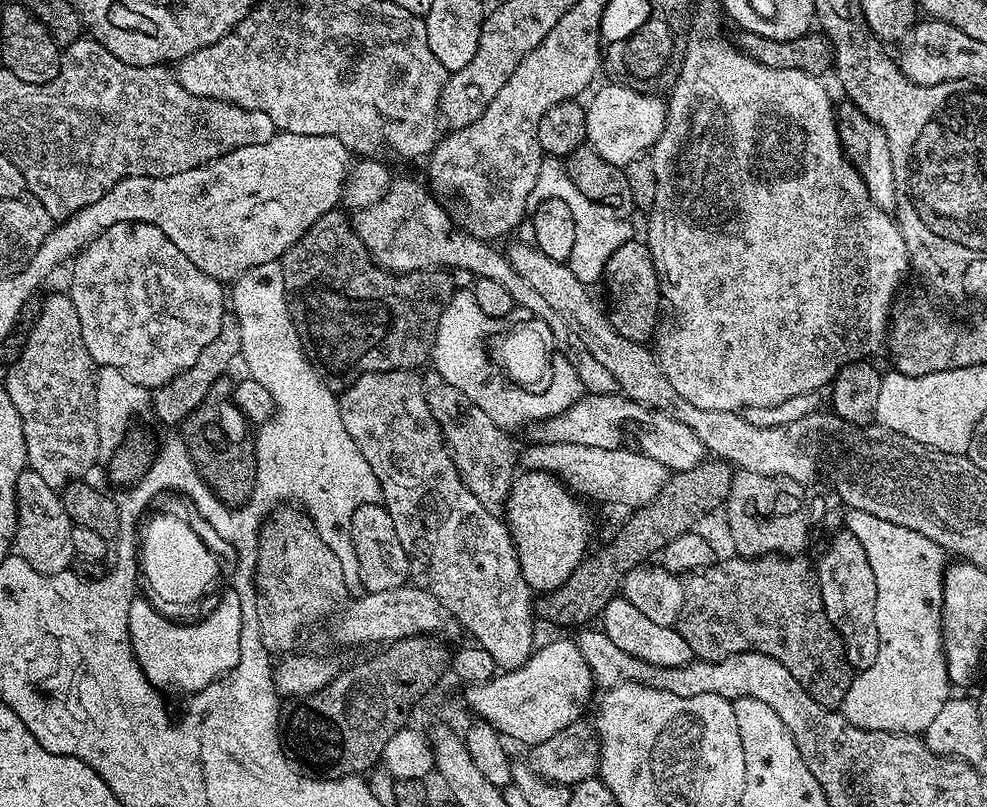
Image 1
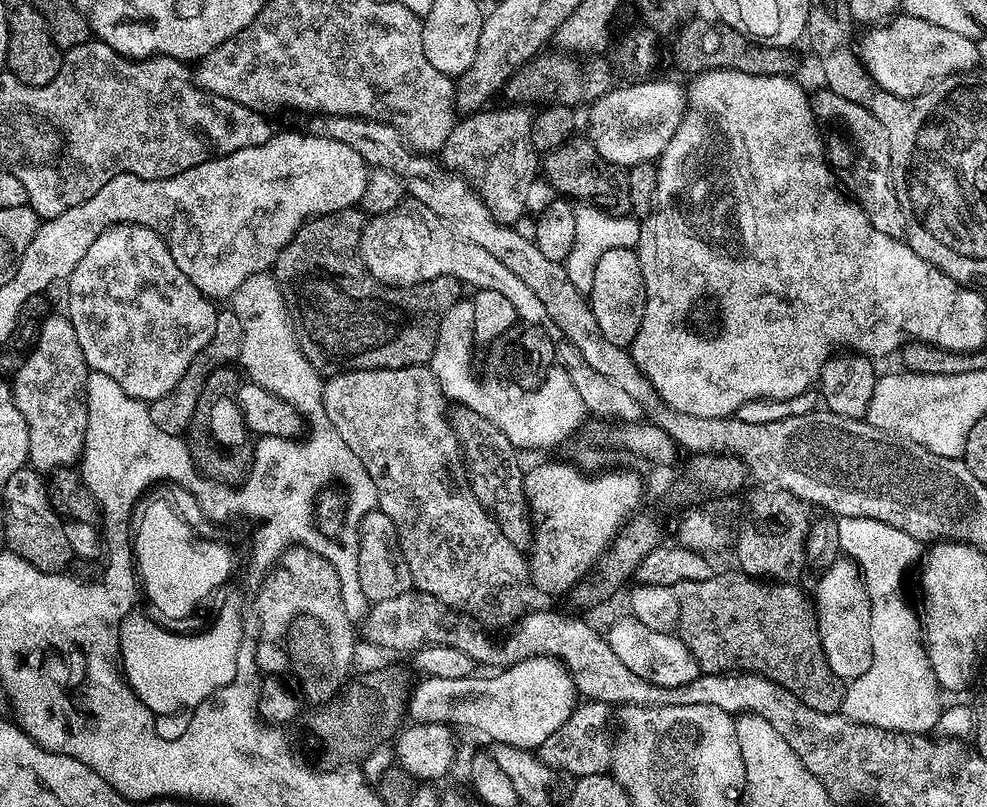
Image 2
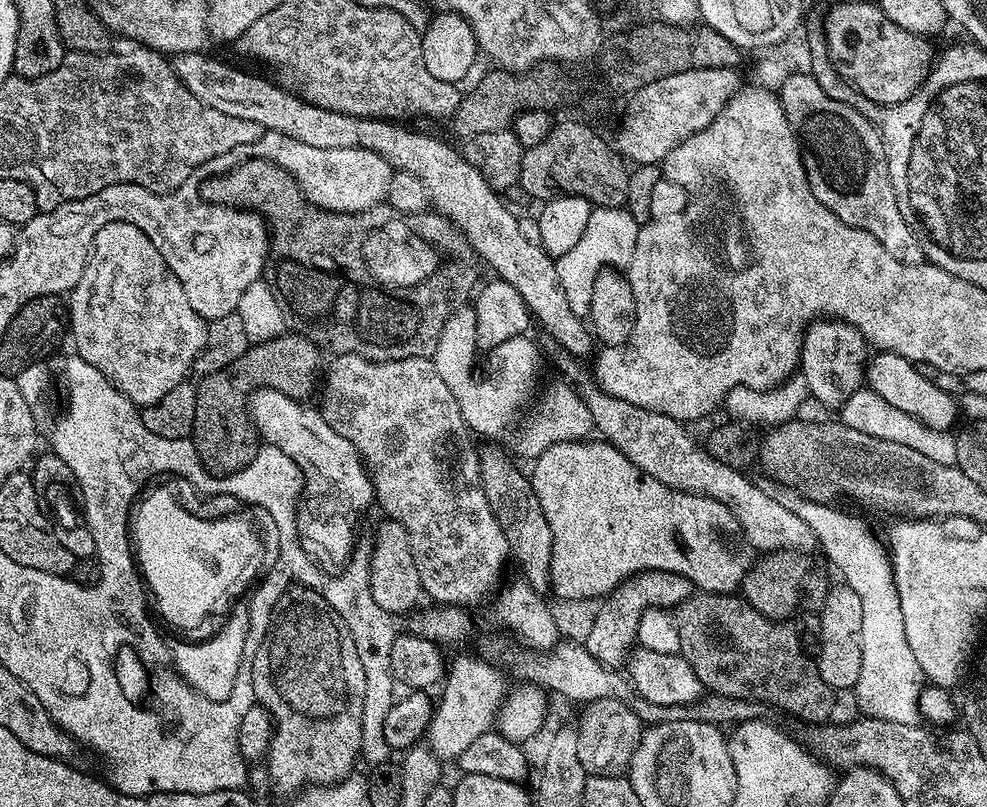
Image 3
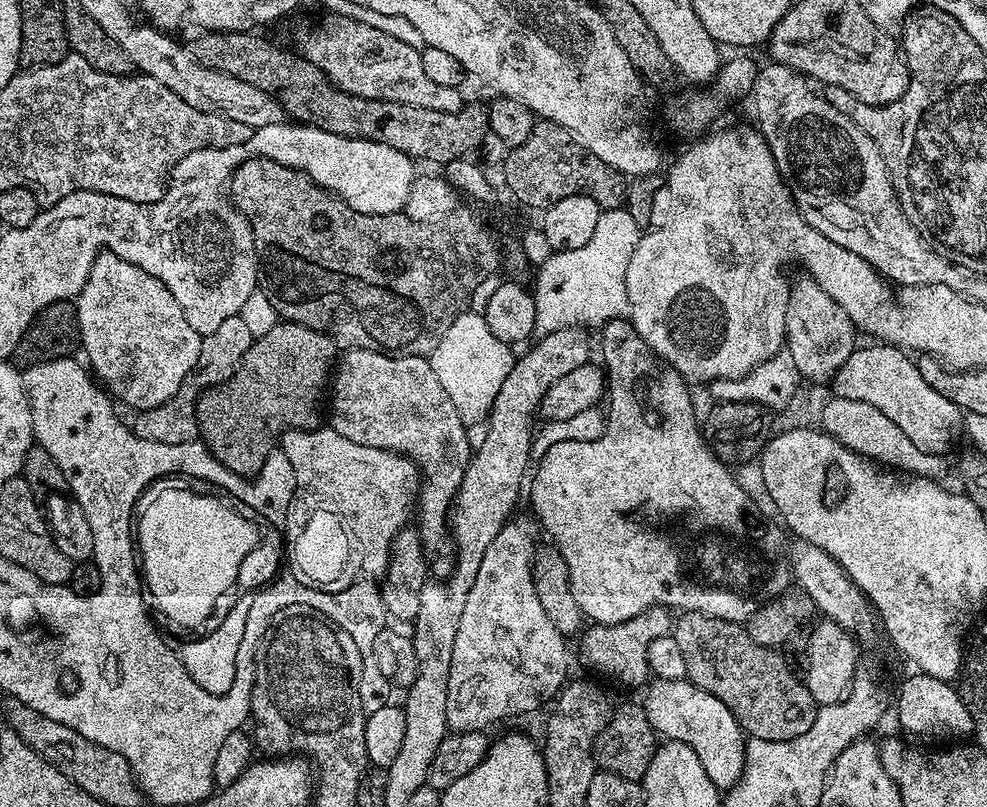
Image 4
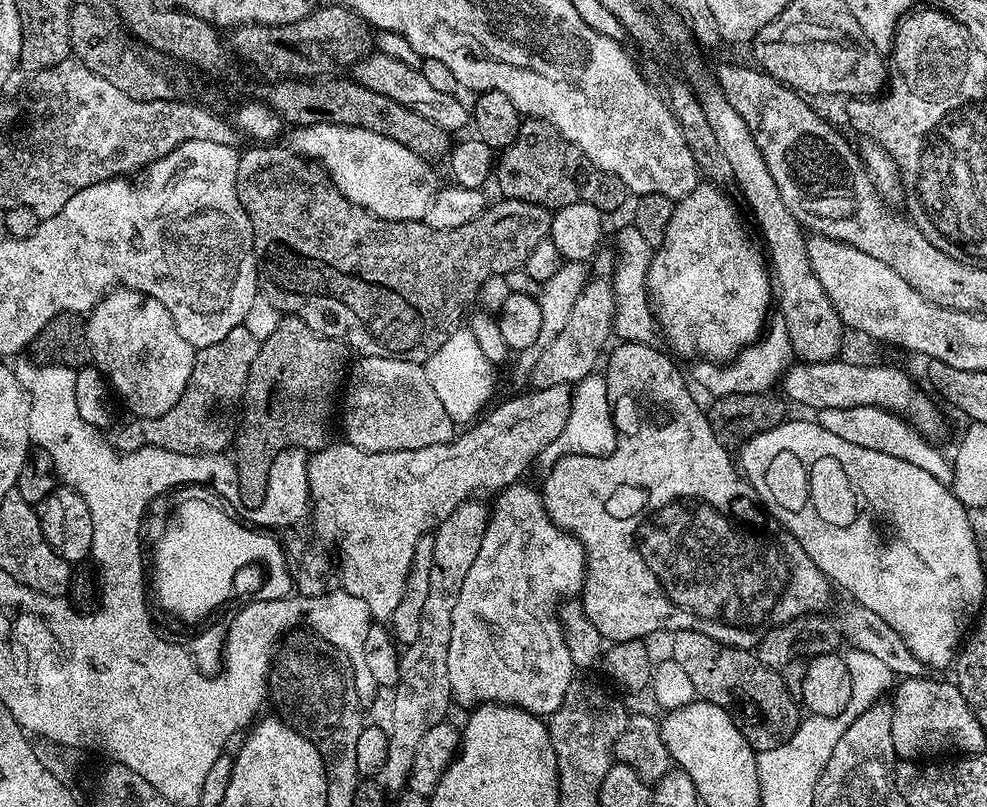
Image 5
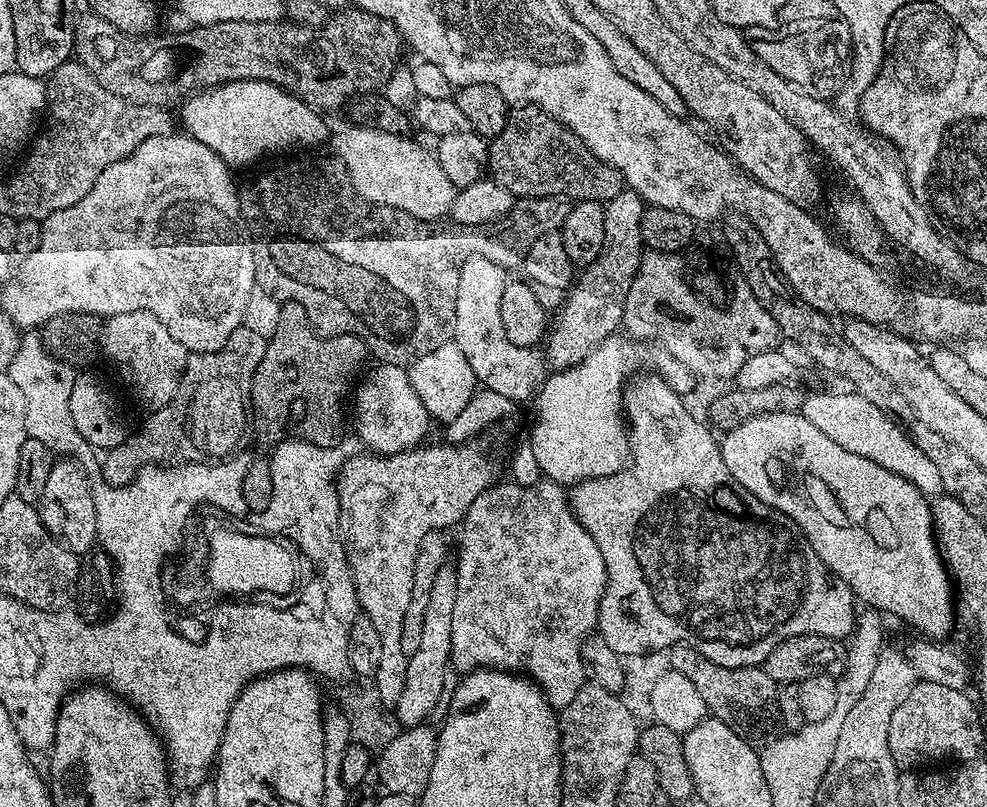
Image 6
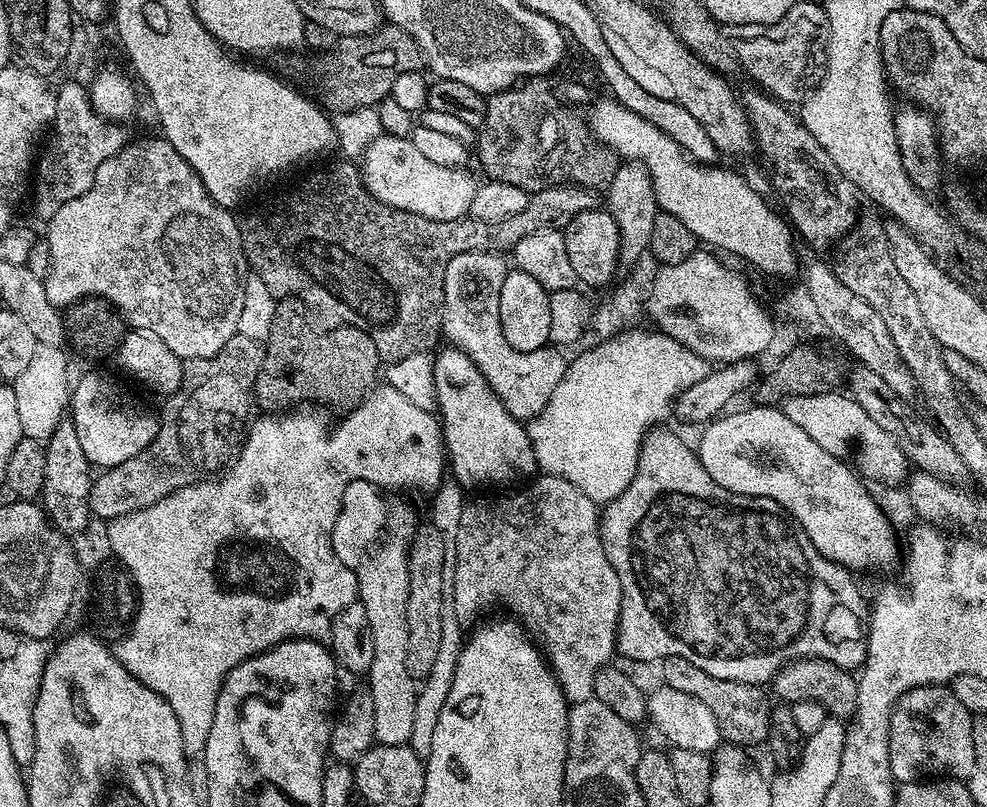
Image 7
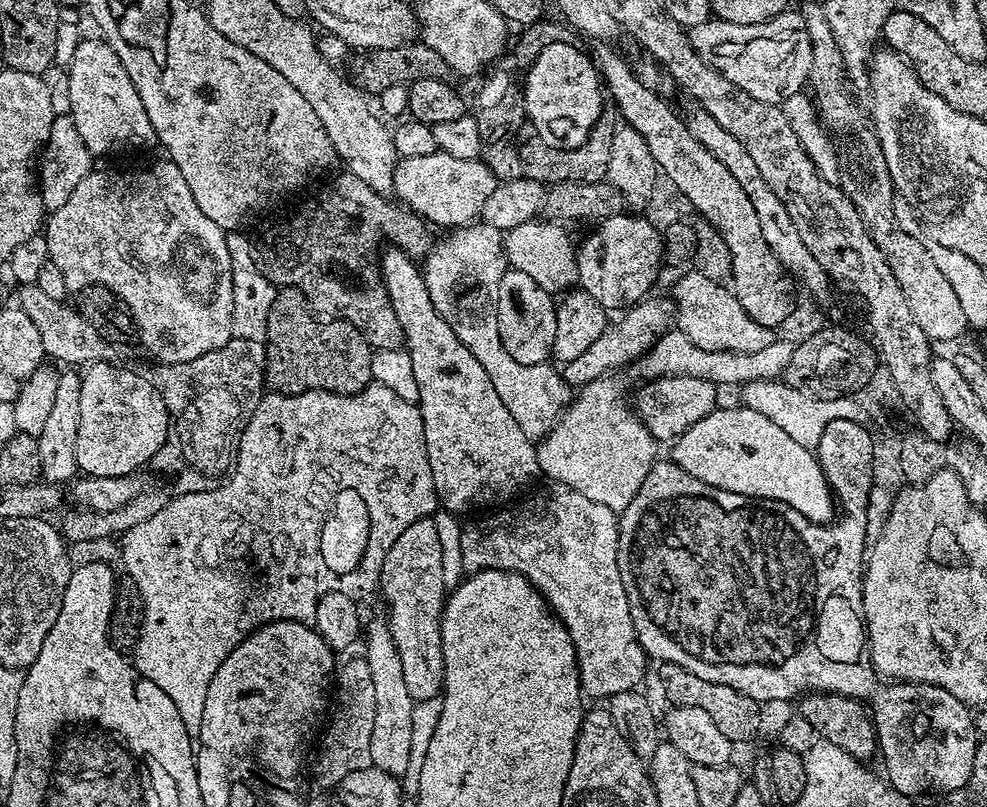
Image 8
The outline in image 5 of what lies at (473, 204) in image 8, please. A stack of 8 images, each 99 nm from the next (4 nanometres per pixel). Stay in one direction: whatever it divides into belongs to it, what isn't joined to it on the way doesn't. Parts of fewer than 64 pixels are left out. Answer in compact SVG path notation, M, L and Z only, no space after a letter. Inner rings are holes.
M305 124L291 129L292 137L286 140L287 147L308 160L315 160L328 172L329 178L342 190L350 202L370 210L378 218L390 220L423 220L426 210L434 202L438 191L436 172L429 161L422 159L414 150L406 150L394 138L382 138L374 130L362 130L354 126L334 126L333 124Z

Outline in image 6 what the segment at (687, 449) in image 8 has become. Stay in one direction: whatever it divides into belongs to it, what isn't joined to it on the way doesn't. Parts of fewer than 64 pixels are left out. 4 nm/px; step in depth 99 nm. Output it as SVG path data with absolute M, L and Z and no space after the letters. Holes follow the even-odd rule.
M799 412L764 414L758 418L752 418L750 422L742 422L742 426L723 433L719 445L722 462L726 462L726 470L730 470L732 477L747 492L754 494L762 502L766 502L766 506L790 517L792 522L799 526L800 533L808 540L808 544L818 554L820 561L838 578L842 578L842 582L846 582L846 586L852 588L853 597L861 605L875 608L881 614L889 612L890 615L897 616L898 619L905 620L908 624L913 624L921 632L921 637L944 638L940 636L944 636L948 632L948 595L952 592L953 581L950 579L950 572L946 567L946 560L942 555L942 549L934 531L929 497L924 497L911 484L913 481L909 477L897 476L895 472L886 470L886 466L878 466L878 462L870 462L870 458L862 458L858 454L850 454L850 450L842 450L842 446L838 446L838 442L826 438L826 434L822 434L822 430L818 430L813 424L806 422L806 418Z

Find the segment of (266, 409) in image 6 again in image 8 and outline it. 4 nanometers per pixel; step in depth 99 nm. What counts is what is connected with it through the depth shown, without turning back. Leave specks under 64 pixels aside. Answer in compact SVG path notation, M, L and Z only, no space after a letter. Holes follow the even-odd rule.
M280 288L271 303L264 344L264 383L271 391L289 396L299 392L333 392L339 396L353 396L373 383L372 353L368 339L357 336L352 328L335 324L331 318L317 318L308 302L296 288Z

